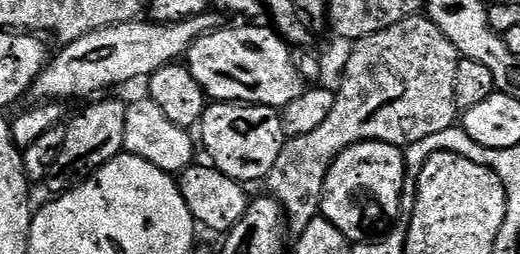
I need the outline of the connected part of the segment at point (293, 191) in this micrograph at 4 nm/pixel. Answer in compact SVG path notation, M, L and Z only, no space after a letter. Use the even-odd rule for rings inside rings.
M404 17L394 23L394 27L386 27L374 35L363 37L361 41L355 42L351 49L352 54L344 65L344 78L340 81L340 89L335 90L336 98L330 115L326 115L326 120L320 126L314 127L310 135L287 138L278 160L274 167L270 167L266 178L267 192L284 208L286 229L292 235L306 231L312 220L321 216L320 204L326 175L338 154L363 141L381 141L407 147L430 135L438 135L438 131L453 128L458 121L454 99L454 74L458 72L461 55L454 43L450 43L450 39L446 39L446 35L438 31L438 27L429 17Z

